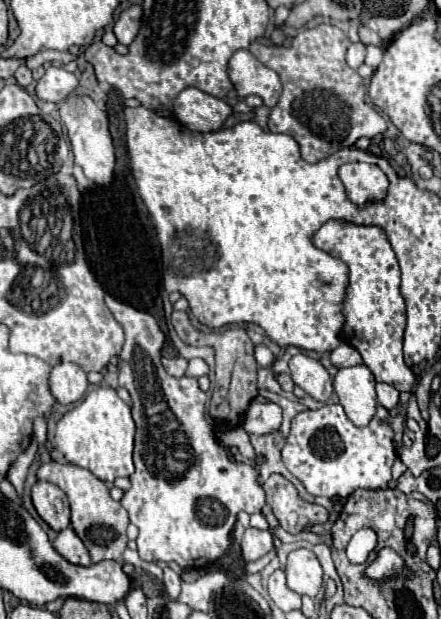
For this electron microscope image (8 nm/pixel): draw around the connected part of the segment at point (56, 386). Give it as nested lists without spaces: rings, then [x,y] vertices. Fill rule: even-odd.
[[[59,363],[51,371],[49,387],[59,403],[69,405],[73,401],[79,401],[89,389],[87,373],[77,367],[77,363]]]

